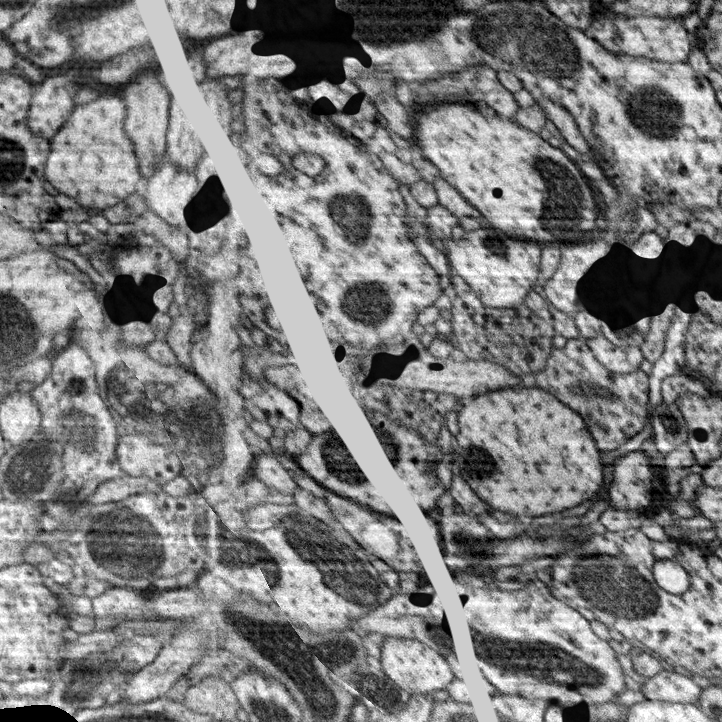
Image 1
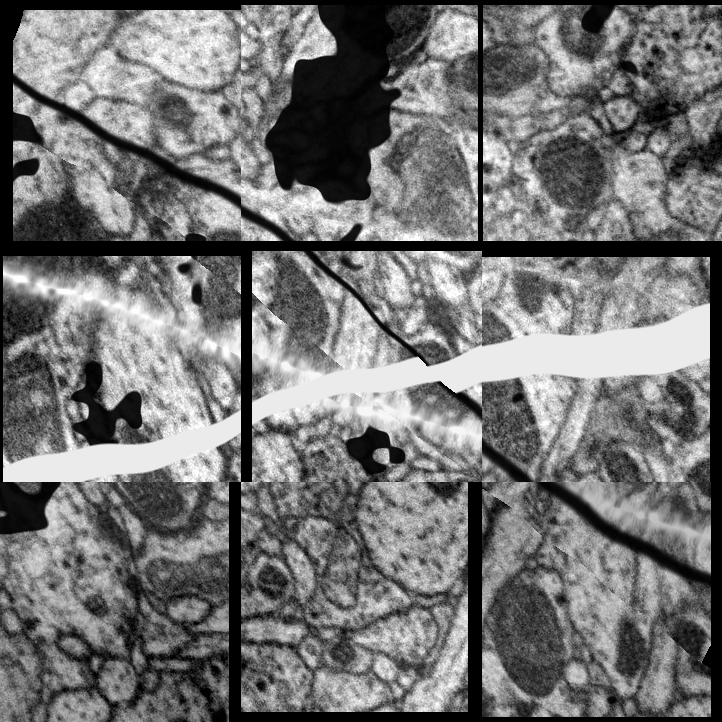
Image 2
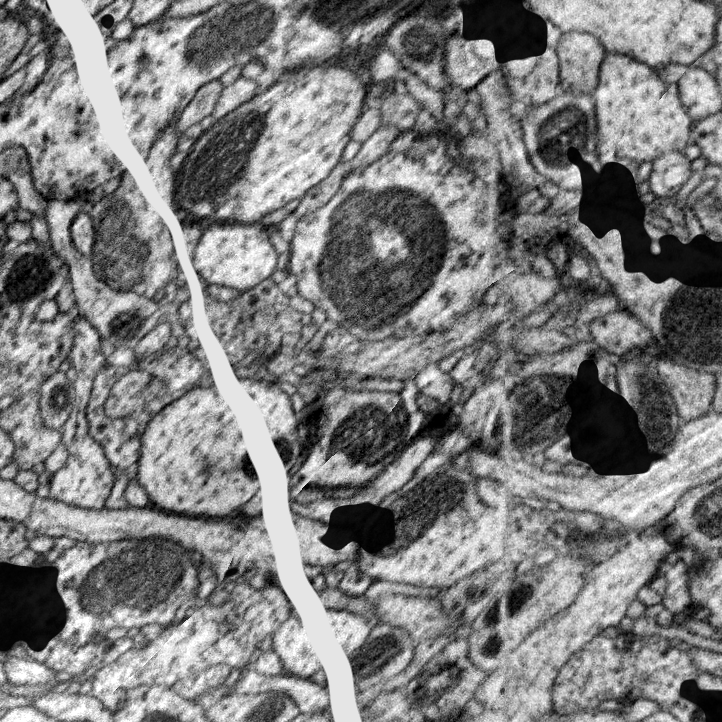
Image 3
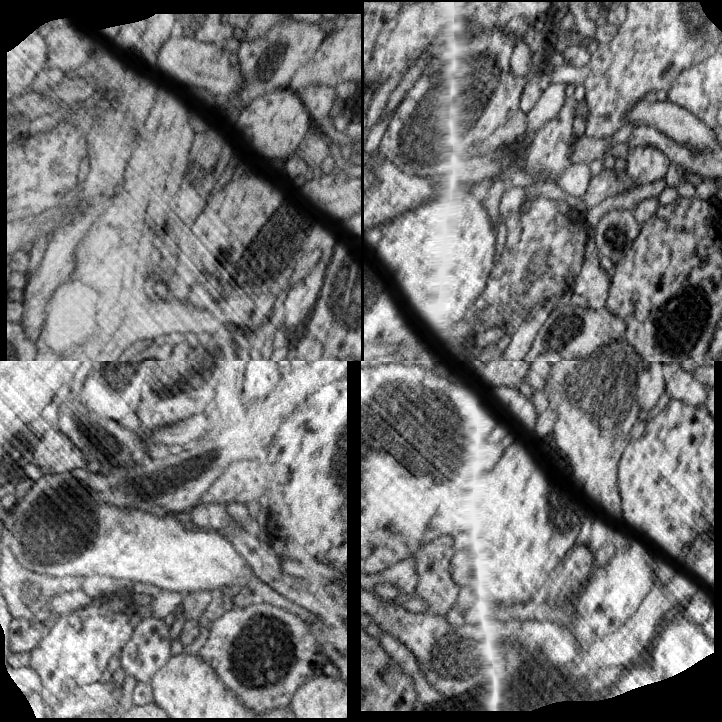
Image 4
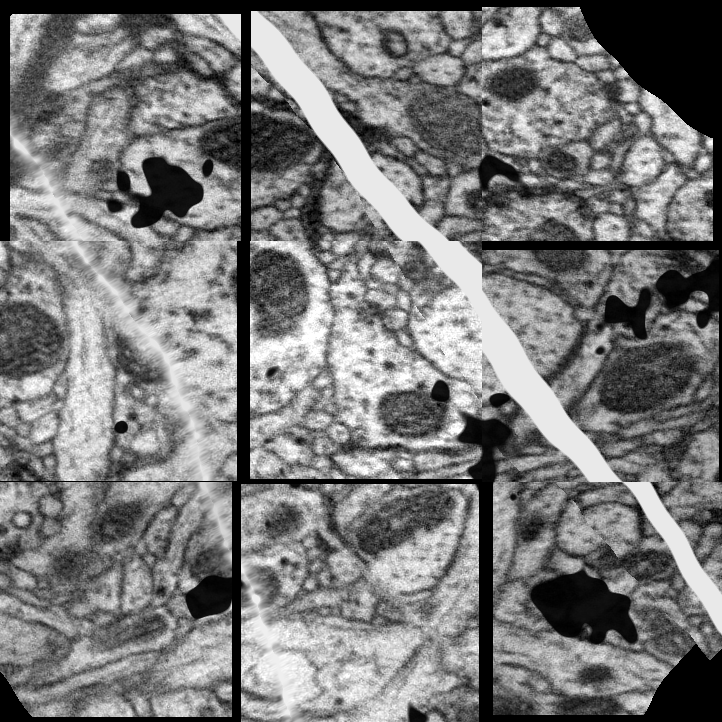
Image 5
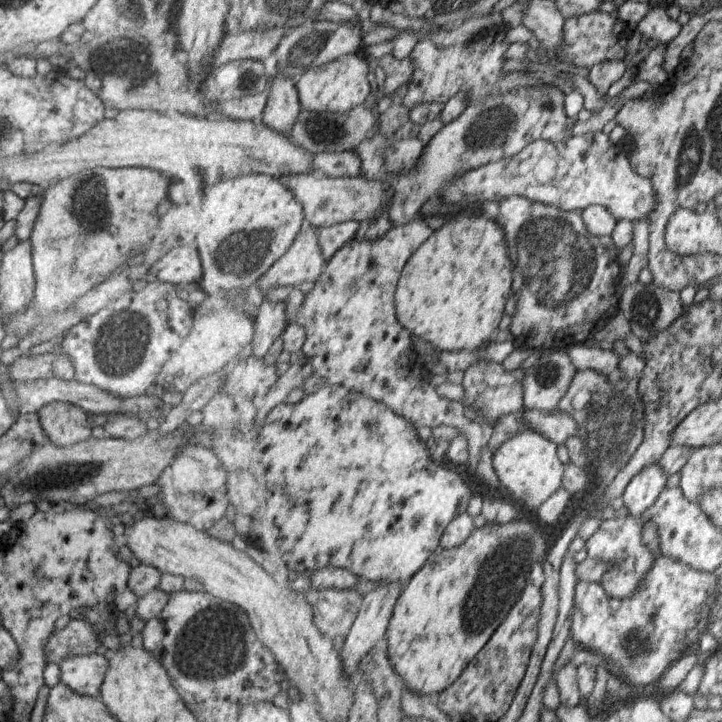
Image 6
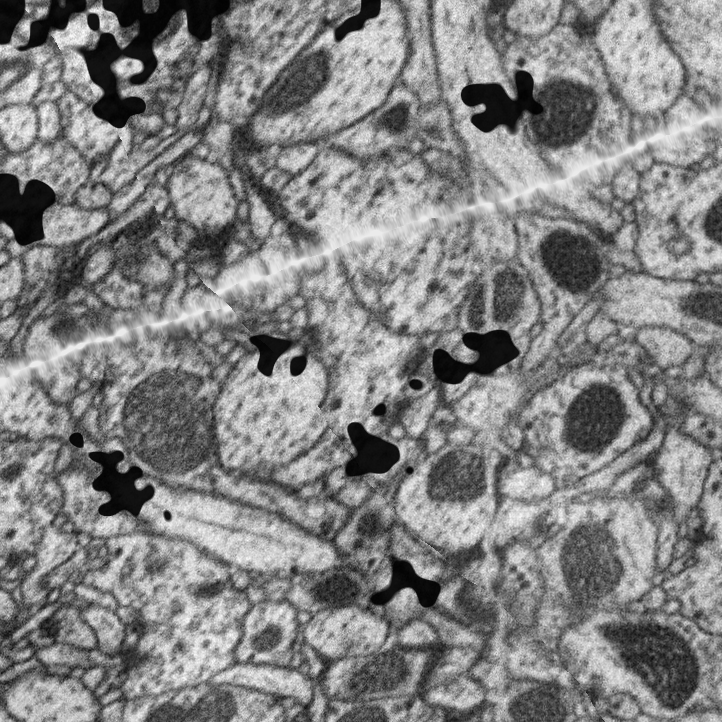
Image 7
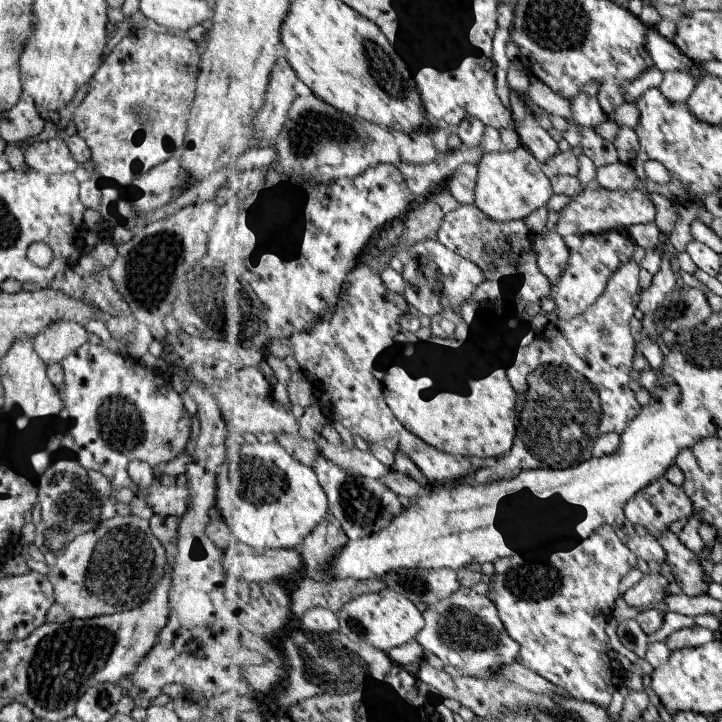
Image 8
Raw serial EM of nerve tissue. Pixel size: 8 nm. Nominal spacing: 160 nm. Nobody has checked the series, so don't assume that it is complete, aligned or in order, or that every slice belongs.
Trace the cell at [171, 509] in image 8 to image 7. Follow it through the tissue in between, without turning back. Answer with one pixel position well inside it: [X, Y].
[532, 483]

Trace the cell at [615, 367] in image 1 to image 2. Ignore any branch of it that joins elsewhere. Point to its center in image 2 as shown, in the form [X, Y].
[299, 563]

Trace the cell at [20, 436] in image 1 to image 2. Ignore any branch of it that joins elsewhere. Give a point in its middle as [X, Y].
[454, 33]

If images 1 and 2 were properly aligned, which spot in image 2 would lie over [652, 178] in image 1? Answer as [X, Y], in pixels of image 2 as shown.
[125, 591]

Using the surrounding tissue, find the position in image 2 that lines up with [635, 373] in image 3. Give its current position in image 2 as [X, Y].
[416, 92]

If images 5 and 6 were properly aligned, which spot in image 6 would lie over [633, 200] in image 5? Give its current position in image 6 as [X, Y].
[646, 218]

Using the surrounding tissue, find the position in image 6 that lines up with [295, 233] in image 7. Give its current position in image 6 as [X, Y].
[441, 469]

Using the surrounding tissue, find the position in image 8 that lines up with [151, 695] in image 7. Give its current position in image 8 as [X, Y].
[582, 689]

